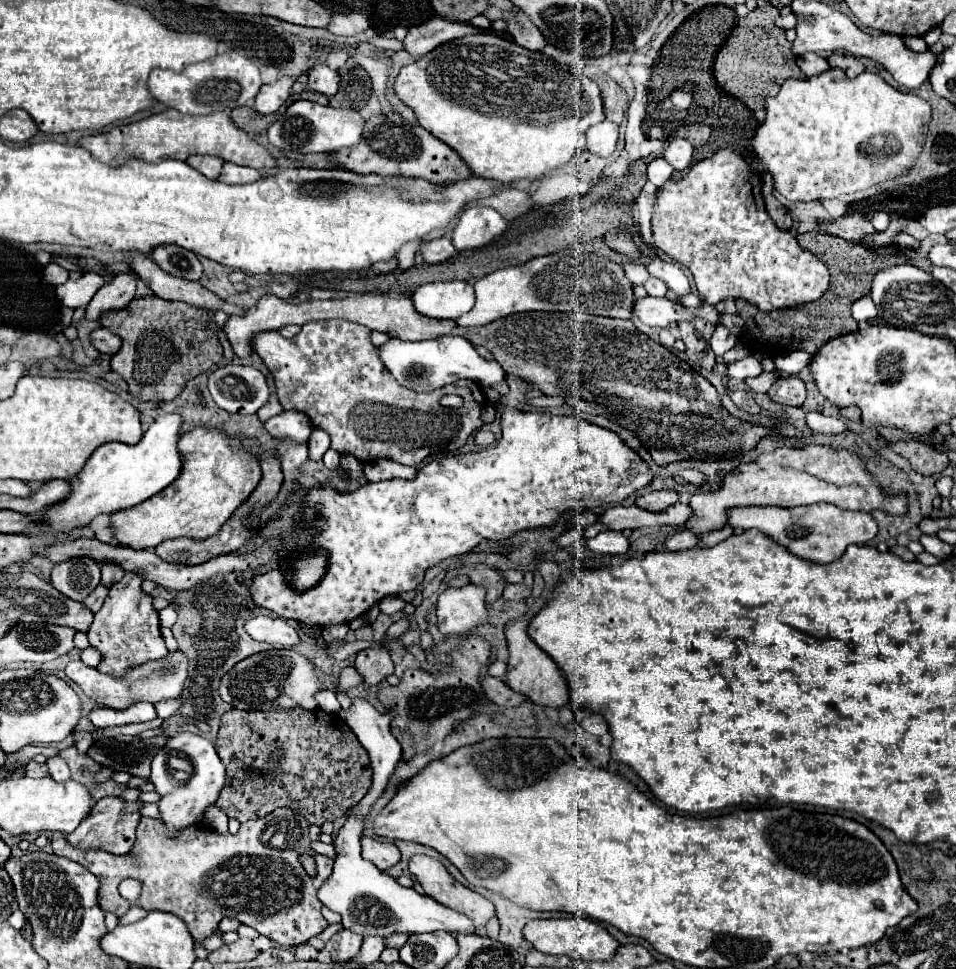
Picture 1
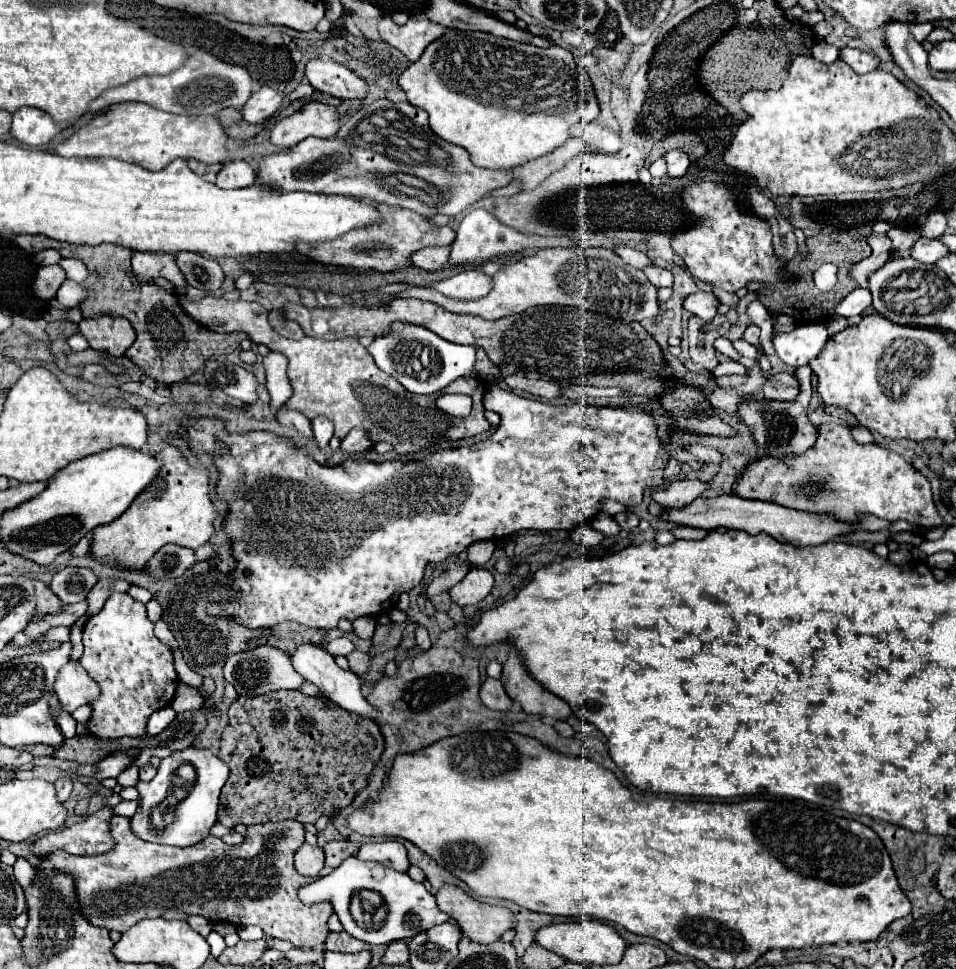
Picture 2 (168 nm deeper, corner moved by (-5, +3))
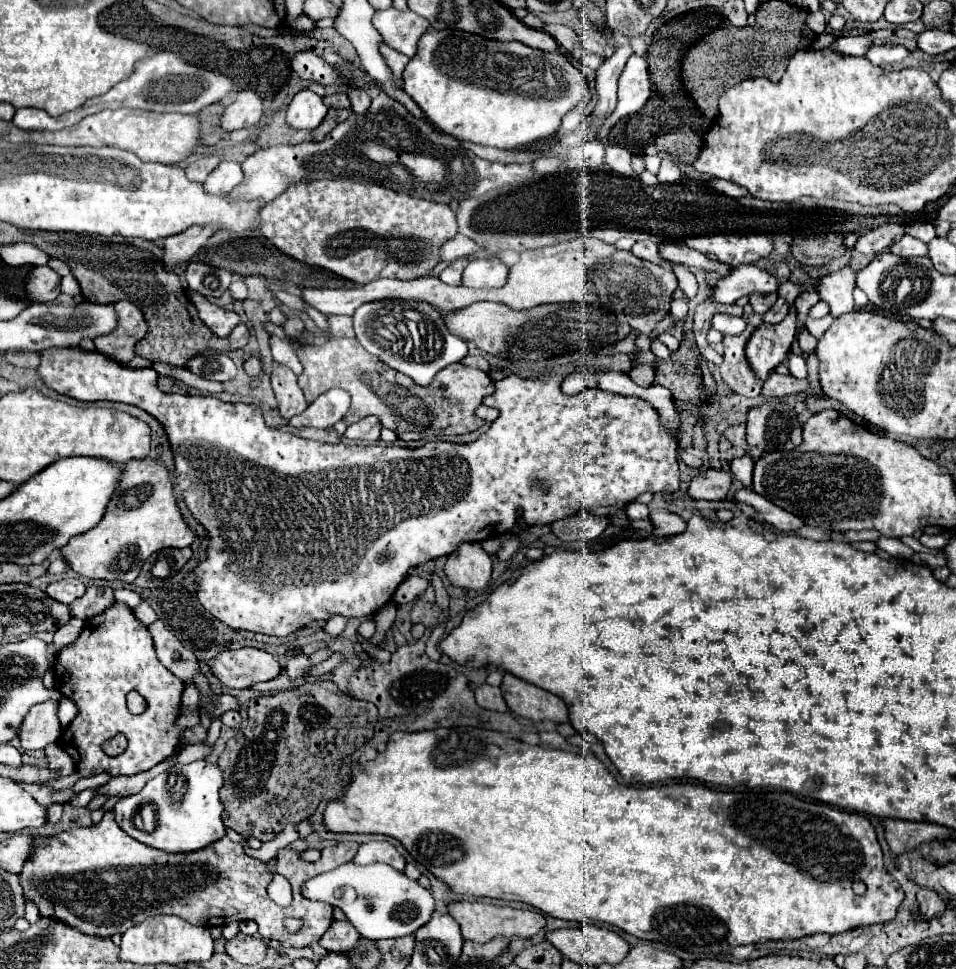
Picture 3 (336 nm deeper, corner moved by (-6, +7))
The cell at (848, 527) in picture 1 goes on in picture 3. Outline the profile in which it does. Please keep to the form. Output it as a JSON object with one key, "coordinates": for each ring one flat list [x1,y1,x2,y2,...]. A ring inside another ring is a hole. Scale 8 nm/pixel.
{"coordinates":[[742,488,742,490,738,490,738,492,734,494,734,500,738,500,738,502,746,502,746,504,754,506,754,508,758,510,760,518,764,518,766,522,770,522,772,526,776,526,776,528,782,530,782,532,798,530,798,528,804,524,798,516,794,516,794,514,790,514,790,512,786,512,786,510,774,506,772,502,768,502,764,496,756,494,754,490]]}

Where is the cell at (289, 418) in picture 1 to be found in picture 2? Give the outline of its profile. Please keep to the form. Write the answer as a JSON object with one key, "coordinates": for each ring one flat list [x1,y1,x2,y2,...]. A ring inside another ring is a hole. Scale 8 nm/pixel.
{"coordinates":[[271,352,269,356,263,358,265,370,267,370,267,390,271,396,271,412,277,414,281,408,281,394,291,394,291,382,287,378,287,358,283,354]]}

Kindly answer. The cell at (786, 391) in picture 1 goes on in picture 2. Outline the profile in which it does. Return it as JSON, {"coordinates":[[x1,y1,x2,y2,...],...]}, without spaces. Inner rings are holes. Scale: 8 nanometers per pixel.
{"coordinates":[[789,372,773,374,763,384,763,394,767,400,793,400,799,394,799,380]]}

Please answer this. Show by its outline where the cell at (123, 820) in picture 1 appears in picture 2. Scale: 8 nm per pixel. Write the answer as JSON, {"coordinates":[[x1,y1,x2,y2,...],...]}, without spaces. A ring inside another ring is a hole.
{"coordinates":[[103,806,101,810,89,814,85,820,75,822,63,830,49,832,43,838,37,838,33,844,35,854,51,854,55,850,65,850,69,854,105,854,113,850,115,840,111,836,111,818,113,808]]}

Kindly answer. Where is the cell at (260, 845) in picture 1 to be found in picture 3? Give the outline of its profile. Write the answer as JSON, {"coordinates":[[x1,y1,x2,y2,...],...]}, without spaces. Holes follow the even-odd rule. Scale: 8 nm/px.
{"coordinates":[[106,812,100,824,94,824,90,828,72,828,70,832,62,832,52,838,40,838,36,842,36,850,32,852,32,858,24,862,24,870,18,874,24,898,32,900,38,906,38,912,42,918,56,918,58,922,64,922,82,934,88,936,114,936,124,934,128,928,144,922,148,916,156,914,174,914,190,924,198,926,224,926,228,922,242,922,242,920,254,920,260,928,260,936,264,940,278,940,288,942,296,948,310,946,312,942,320,940,322,934,332,924,332,906,328,902,312,902,302,896,302,884,322,872,334,870,346,862,352,862,356,856,358,844,356,842,338,842,336,846,324,848,322,858,318,862,304,862,300,856,288,848,278,852,278,864,276,874,282,874,290,884,294,892,294,900,290,906,278,906,268,898,268,884,272,882,272,872,266,870,266,864,248,856,242,848,242,844,232,842,228,836,224,836,220,842,214,842,206,846,204,850,190,852,190,854,168,854,150,846,144,846,124,834,120,826,114,822,112,812],[286,916,296,916,304,920,304,928,298,934,290,934,282,920]]}

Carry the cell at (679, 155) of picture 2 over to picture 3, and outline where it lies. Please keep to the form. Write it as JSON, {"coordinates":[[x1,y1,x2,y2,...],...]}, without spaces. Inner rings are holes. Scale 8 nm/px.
{"coordinates":[[662,158,662,164,660,164,660,170,658,170,658,180,660,182,676,182,682,174,680,174,680,168,678,168,678,162,674,158]]}

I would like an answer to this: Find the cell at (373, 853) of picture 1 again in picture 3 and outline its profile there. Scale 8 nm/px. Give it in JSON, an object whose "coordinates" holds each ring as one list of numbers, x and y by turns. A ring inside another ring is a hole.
{"coordinates":[[368,842,358,848,358,854,354,856,356,864,372,864,372,862,384,862,392,866,394,870,404,872,404,858,398,854,398,850,390,842]]}

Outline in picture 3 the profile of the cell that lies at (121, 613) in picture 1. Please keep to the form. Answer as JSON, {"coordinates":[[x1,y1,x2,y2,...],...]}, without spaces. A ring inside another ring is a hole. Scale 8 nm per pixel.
{"coordinates":[[114,604,104,614,94,616,86,620,82,634,66,648,62,648,56,656,54,666,54,688,60,690,66,698,70,698,78,706,76,718,70,722,68,730,64,728,62,736,58,738,58,746,62,746,64,752,68,752,76,764,76,772,82,778,96,776,102,772,108,772,110,776,132,776,146,772,160,764,164,758,172,756,174,750,180,746,180,738,184,730,176,726,178,710,180,710,180,698,184,692,184,684,180,678,176,678,168,668,162,666,162,662,156,658,154,642,148,632,148,628,136,620,132,610,126,606],[130,690,136,690,146,700,146,710,142,714,130,714,126,708,126,694],[116,734,124,734,128,740,128,748,120,756,106,756,102,752,102,742,114,738]]}

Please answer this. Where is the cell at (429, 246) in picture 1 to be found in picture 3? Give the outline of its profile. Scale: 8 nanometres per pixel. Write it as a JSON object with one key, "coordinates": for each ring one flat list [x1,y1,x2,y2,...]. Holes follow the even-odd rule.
{"coordinates":[[354,180,296,182,262,208,260,224,260,232,284,254,310,266,320,266,354,284,368,284,376,278,414,280,428,276,440,262,440,246,458,232,456,216,448,204,396,192,384,184,364,184]]}

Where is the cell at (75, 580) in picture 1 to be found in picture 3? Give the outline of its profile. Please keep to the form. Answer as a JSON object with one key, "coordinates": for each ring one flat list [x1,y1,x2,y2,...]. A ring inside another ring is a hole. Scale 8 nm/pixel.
{"coordinates":[[60,578,46,588,46,594,62,604,70,604,86,592,86,586,78,578]]}

